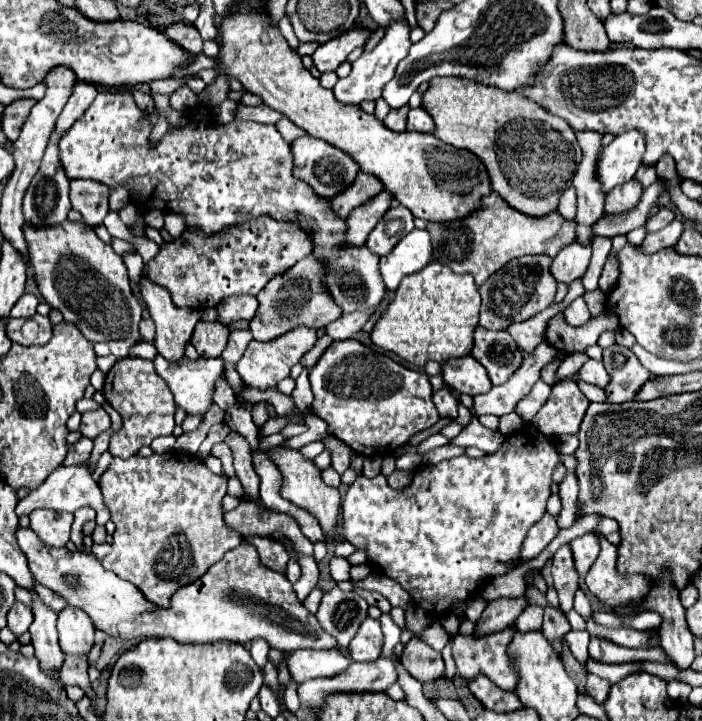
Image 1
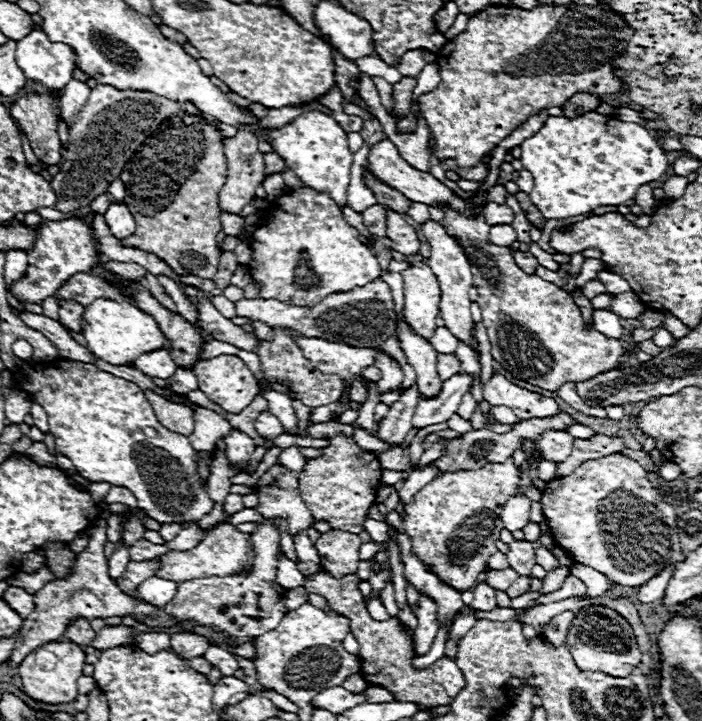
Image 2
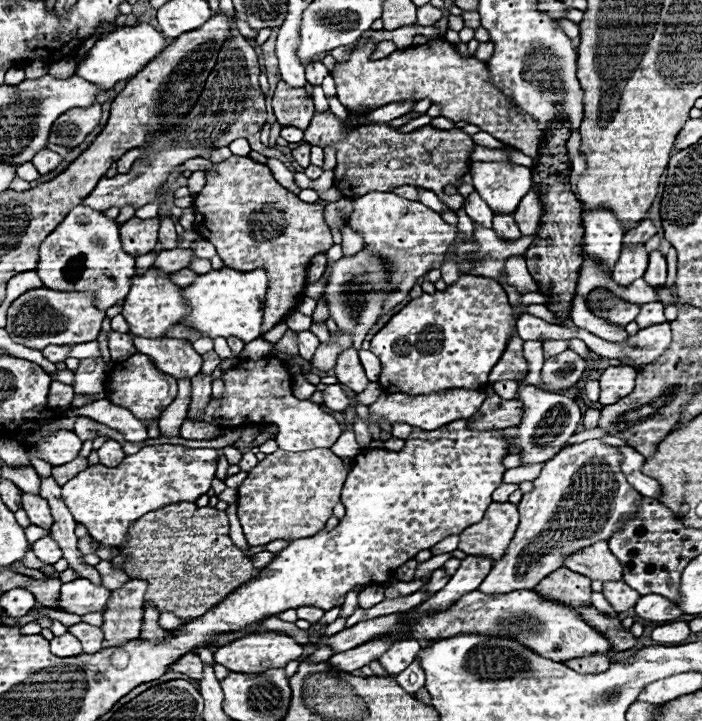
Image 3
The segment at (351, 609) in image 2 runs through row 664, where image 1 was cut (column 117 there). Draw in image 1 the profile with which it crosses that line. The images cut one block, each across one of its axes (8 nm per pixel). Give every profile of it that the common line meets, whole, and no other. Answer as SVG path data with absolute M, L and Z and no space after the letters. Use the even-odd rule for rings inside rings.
M122 358L106 374L104 396L110 406L122 416L122 428L112 434L108 452L114 458L130 458L158 436L168 436L174 430L174 396L166 382L156 374L154 364L142 358Z

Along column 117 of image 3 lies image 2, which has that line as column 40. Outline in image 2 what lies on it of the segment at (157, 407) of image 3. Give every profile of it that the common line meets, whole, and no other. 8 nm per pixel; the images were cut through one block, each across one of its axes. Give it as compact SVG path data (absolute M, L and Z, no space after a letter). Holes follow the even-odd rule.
M54 360L54 364L38 362L38 368L34 368L30 376L22 372L18 380L20 388L28 392L30 400L38 402L46 410L56 450L72 460L80 476L90 482L108 482L112 486L128 488L136 496L138 508L160 524L198 524L212 512L214 500L208 496L208 486L204 486L198 476L198 466L194 460L196 450L192 448L188 436L176 434L162 426L144 392L134 382L102 372L92 364L70 360Z

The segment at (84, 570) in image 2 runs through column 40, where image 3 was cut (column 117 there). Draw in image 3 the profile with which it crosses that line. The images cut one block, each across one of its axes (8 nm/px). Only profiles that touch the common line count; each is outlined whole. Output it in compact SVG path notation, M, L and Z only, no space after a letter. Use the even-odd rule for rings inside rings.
M130 580L122 588L112 590L104 612L102 648L120 646L140 638L144 618L144 592L146 582L142 580Z

